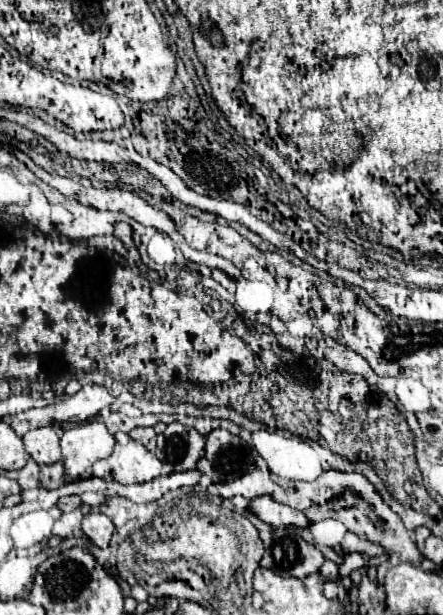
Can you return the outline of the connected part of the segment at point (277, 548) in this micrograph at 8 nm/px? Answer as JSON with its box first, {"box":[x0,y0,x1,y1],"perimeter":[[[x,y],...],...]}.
{"box":[261,527,323,579],"perimeter":[[[293,527],[275,529],[269,547],[261,559],[261,567],[275,571],[281,577],[305,579],[317,573],[323,565],[323,555],[317,547],[309,545]]]}

